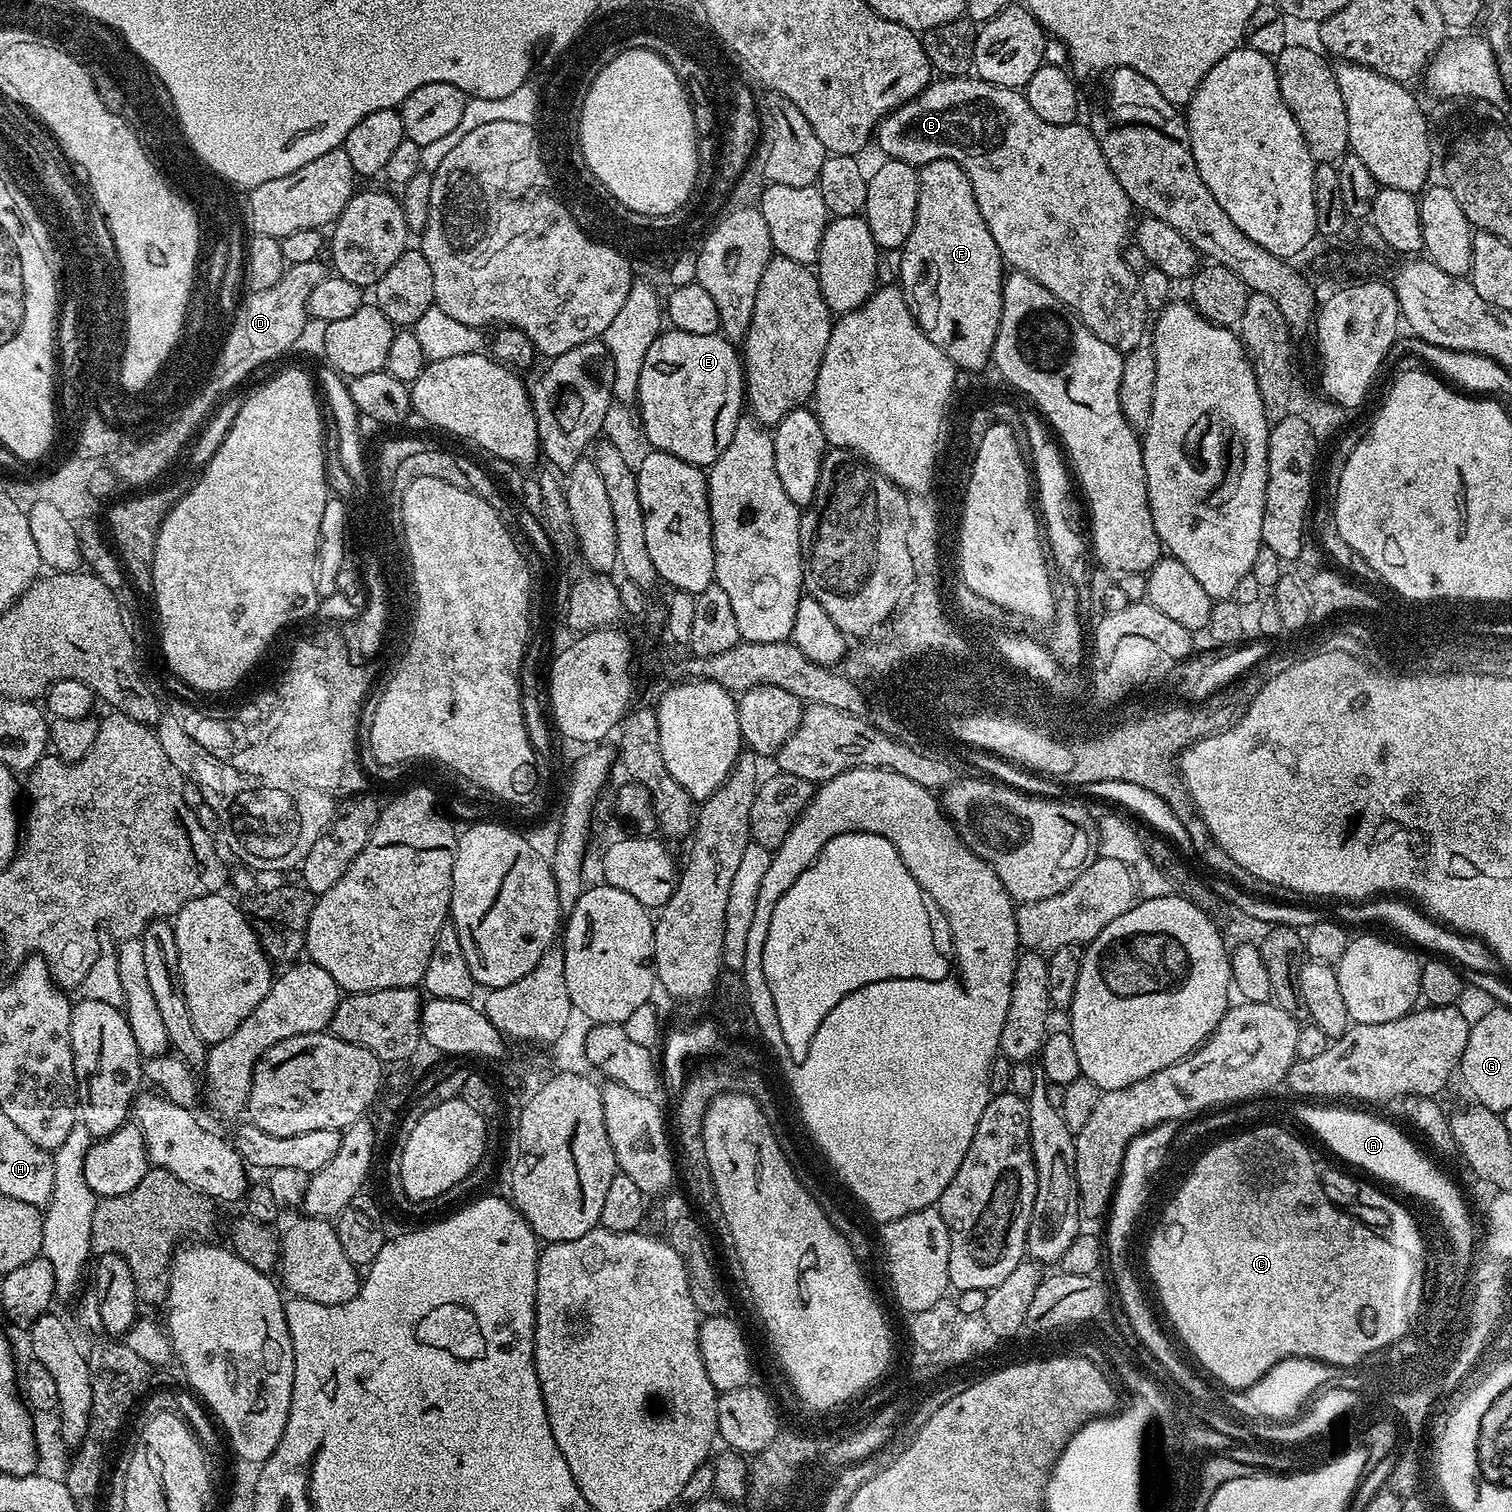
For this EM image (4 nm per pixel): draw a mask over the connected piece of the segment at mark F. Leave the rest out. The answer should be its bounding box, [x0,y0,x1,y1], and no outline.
[898,160,1006,372]

